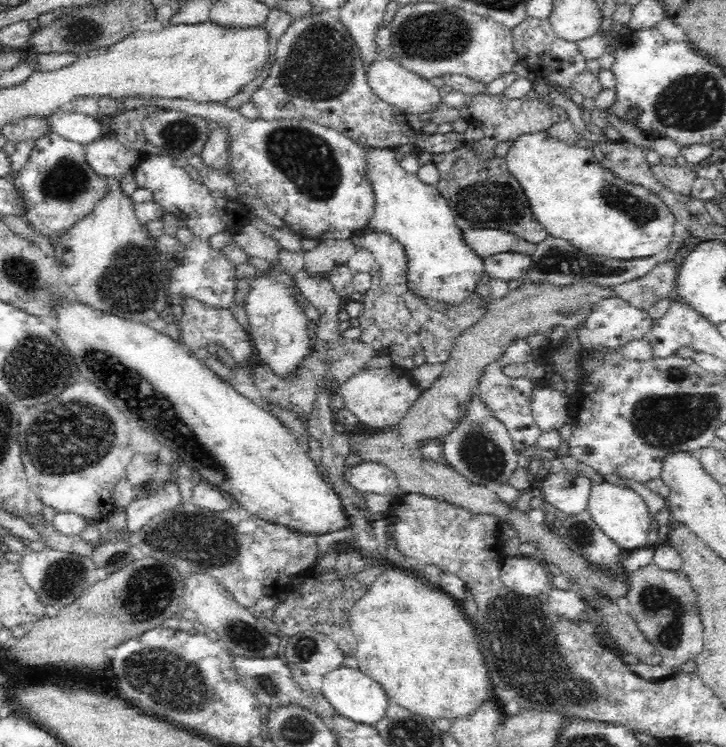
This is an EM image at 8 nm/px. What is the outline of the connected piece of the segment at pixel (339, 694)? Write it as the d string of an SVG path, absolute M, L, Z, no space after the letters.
M343 665L323 676L321 692L338 715L364 725L377 724L385 716L390 701L378 680L374 680L359 668L347 668Z

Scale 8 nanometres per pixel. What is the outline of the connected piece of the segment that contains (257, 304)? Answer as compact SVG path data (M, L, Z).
M277 269L249 281L250 294L246 296L245 307L250 328L248 334L258 351L261 362L266 363L271 372L282 380L292 380L310 351L309 321L303 308L298 304L300 290L294 288L295 280Z

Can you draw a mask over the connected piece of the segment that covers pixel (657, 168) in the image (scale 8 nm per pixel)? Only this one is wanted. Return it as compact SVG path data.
M663 163L650 164L652 174L663 186L679 195L690 195L691 188L698 177L696 171L692 171L691 166L680 165L670 166Z

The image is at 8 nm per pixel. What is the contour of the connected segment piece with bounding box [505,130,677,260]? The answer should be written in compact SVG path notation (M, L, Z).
M542 130L528 132L511 141L505 159L508 170L522 185L537 222L549 235L570 241L583 254L617 260L650 258L654 254L664 254L672 241L677 222L665 201L641 184L632 184L609 168L600 166L596 162L593 149L558 140Z

